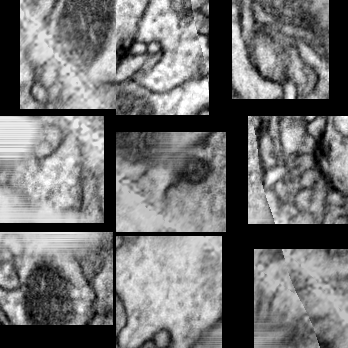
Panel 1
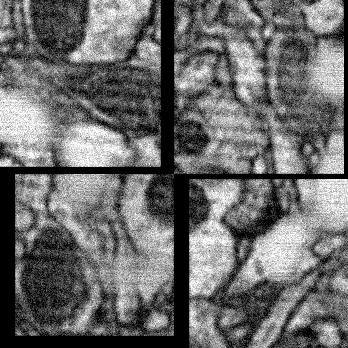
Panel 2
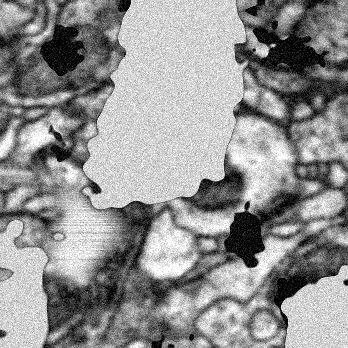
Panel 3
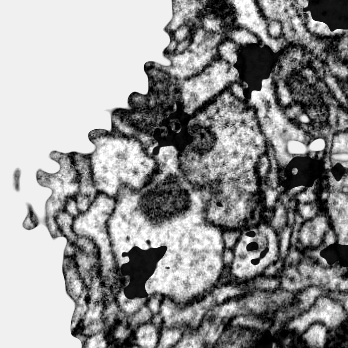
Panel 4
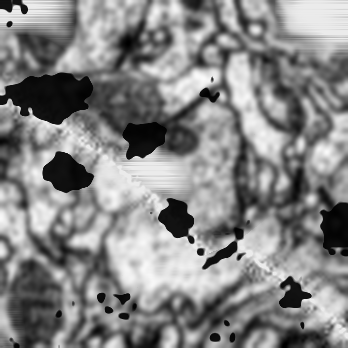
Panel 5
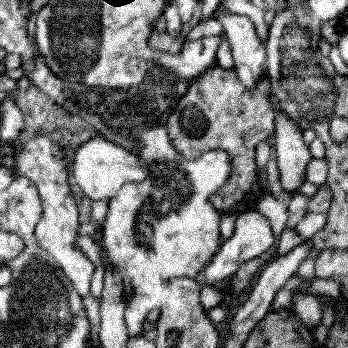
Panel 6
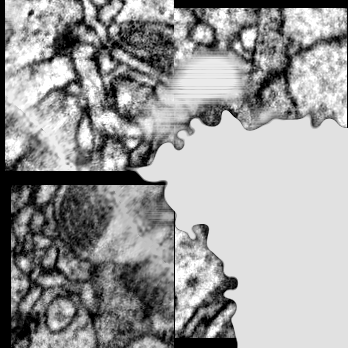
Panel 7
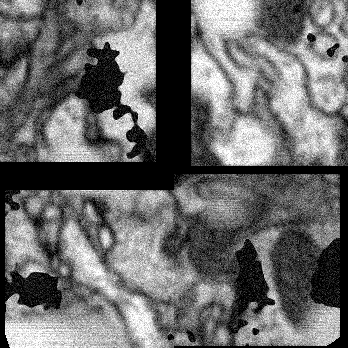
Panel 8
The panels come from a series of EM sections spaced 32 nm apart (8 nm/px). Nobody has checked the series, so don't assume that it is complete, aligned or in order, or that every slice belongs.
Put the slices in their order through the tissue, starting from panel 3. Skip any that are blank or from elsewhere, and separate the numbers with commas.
3, 6, 2, 8, 4, 5, 1, 7

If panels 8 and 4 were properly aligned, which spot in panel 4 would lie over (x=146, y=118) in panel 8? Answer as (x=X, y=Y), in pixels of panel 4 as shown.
(x=174, y=235)

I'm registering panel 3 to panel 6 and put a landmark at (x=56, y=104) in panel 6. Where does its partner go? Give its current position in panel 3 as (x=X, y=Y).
(x=116, y=308)

